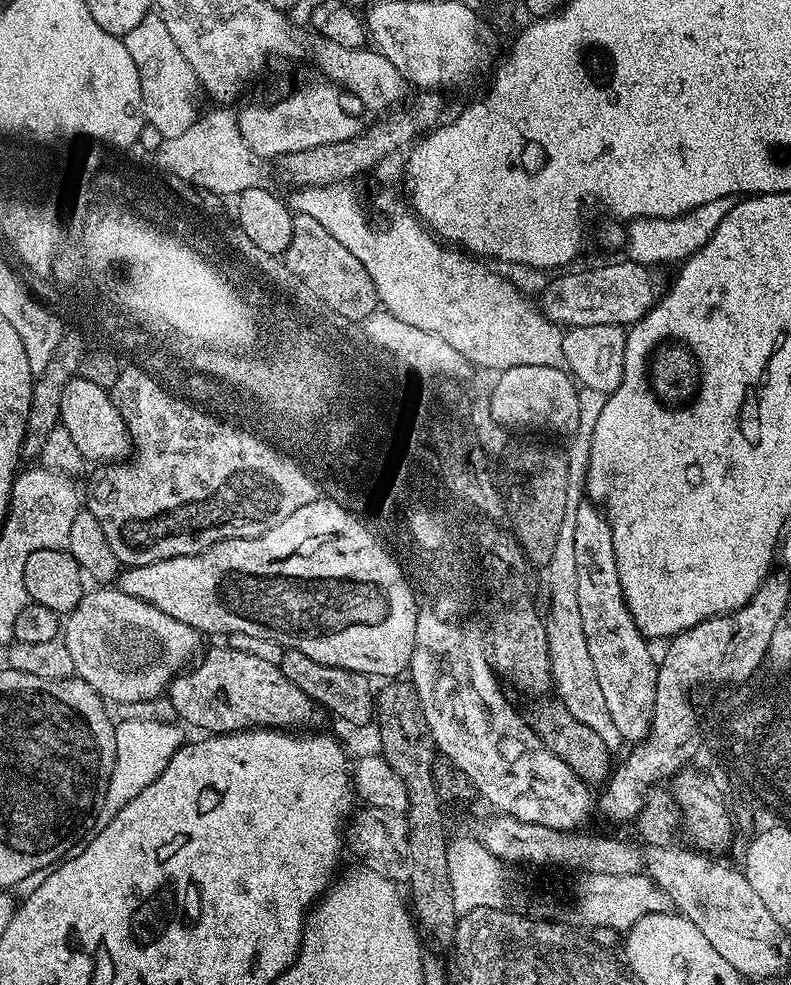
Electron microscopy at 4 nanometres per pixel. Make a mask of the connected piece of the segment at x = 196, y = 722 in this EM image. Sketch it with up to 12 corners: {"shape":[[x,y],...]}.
{"shape":[[212,648],[166,698],[189,729],[300,730],[321,709],[279,665]]}

